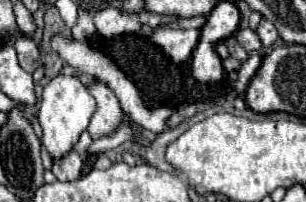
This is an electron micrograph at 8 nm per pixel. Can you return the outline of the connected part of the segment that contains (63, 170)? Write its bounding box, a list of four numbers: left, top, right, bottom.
[52,151,82,182]

